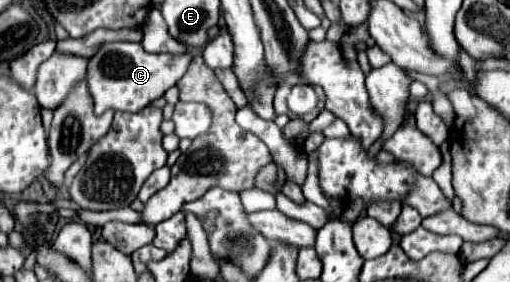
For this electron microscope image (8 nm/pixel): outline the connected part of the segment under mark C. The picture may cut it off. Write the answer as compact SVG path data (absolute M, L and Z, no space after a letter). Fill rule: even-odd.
M114 41L104 43L92 59L88 59L86 85L94 99L94 113L102 115L106 109L138 113L154 99L160 99L184 75L192 55L186 51L180 57L146 53L140 43Z

